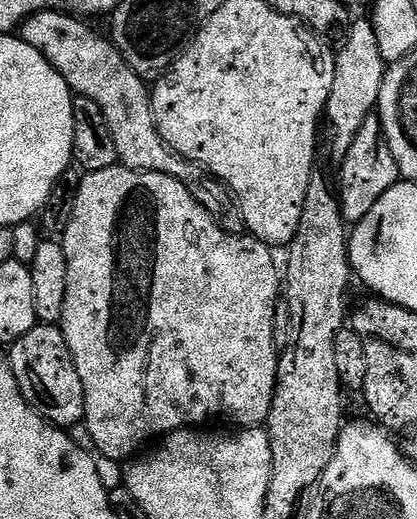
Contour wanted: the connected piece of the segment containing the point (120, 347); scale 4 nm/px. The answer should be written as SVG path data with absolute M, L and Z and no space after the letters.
M120 163L112 165L109 169L85 173L82 176L79 195L77 196L77 206L71 215L71 223L67 223L65 228L63 244L65 254L67 255L67 299L63 303L63 315L59 322L59 328L63 331L63 335L67 339L67 347L75 359L75 367L79 371L79 379L83 379L83 391L85 392L85 420L83 422L83 429L86 429L84 432L88 437L95 439L95 447L100 456L107 459L115 459L122 463L128 462L138 450L150 444L148 441L152 437L160 439L166 433L174 433L177 429L201 427L206 424L204 421L230 421L233 424L230 426L233 427L261 427L268 422L271 403L275 395L275 387L277 386L277 359L279 356L279 344L277 345L276 339L273 338L273 328L277 325L277 305L279 309L279 298L283 293L283 277L279 272L279 261L277 265L276 259L273 258L274 250L270 246L263 244L262 241L258 241L252 235L238 235L223 231L213 222L213 216L193 198L189 188L181 181L178 181L176 177L168 177L162 173L144 173L138 169L126 169Z

